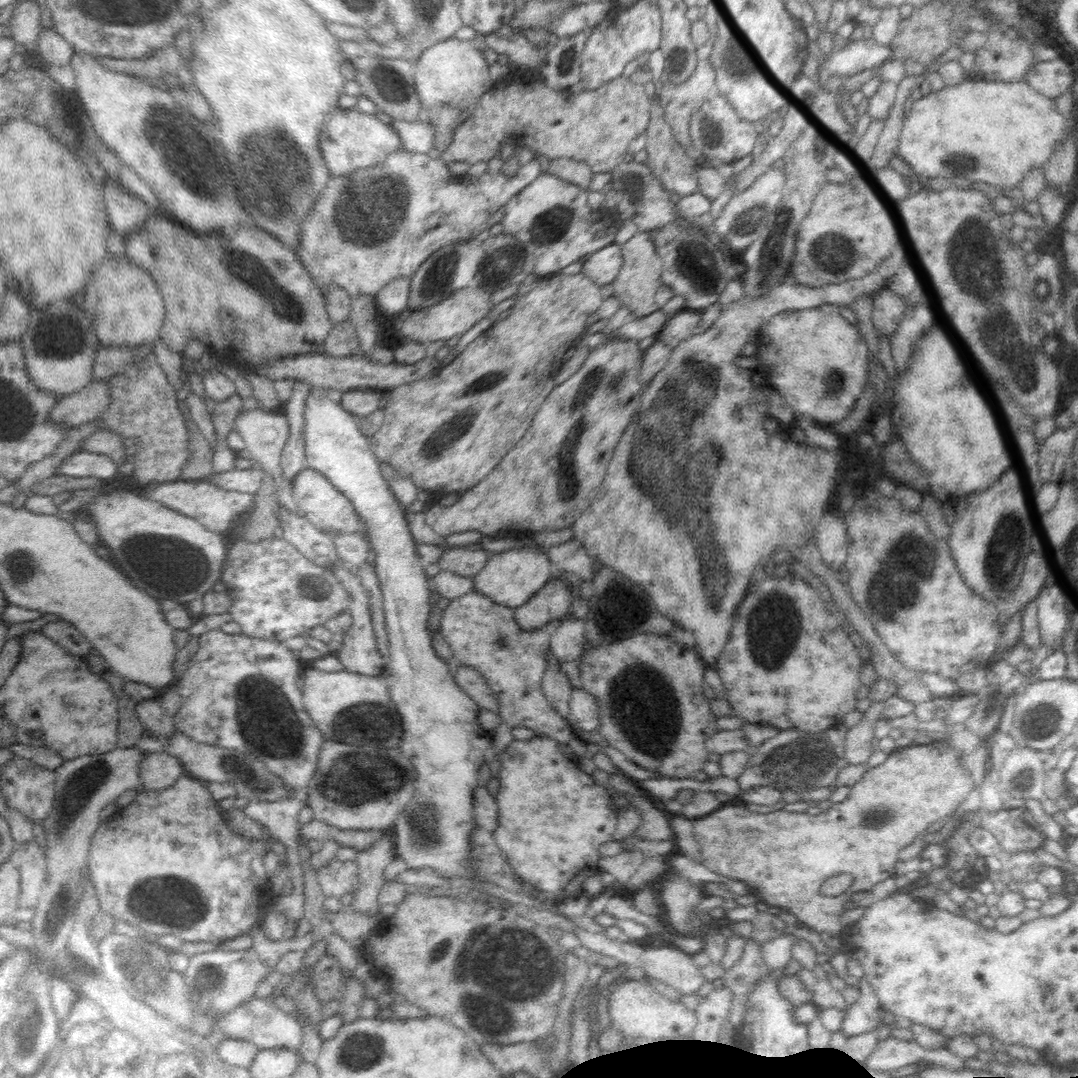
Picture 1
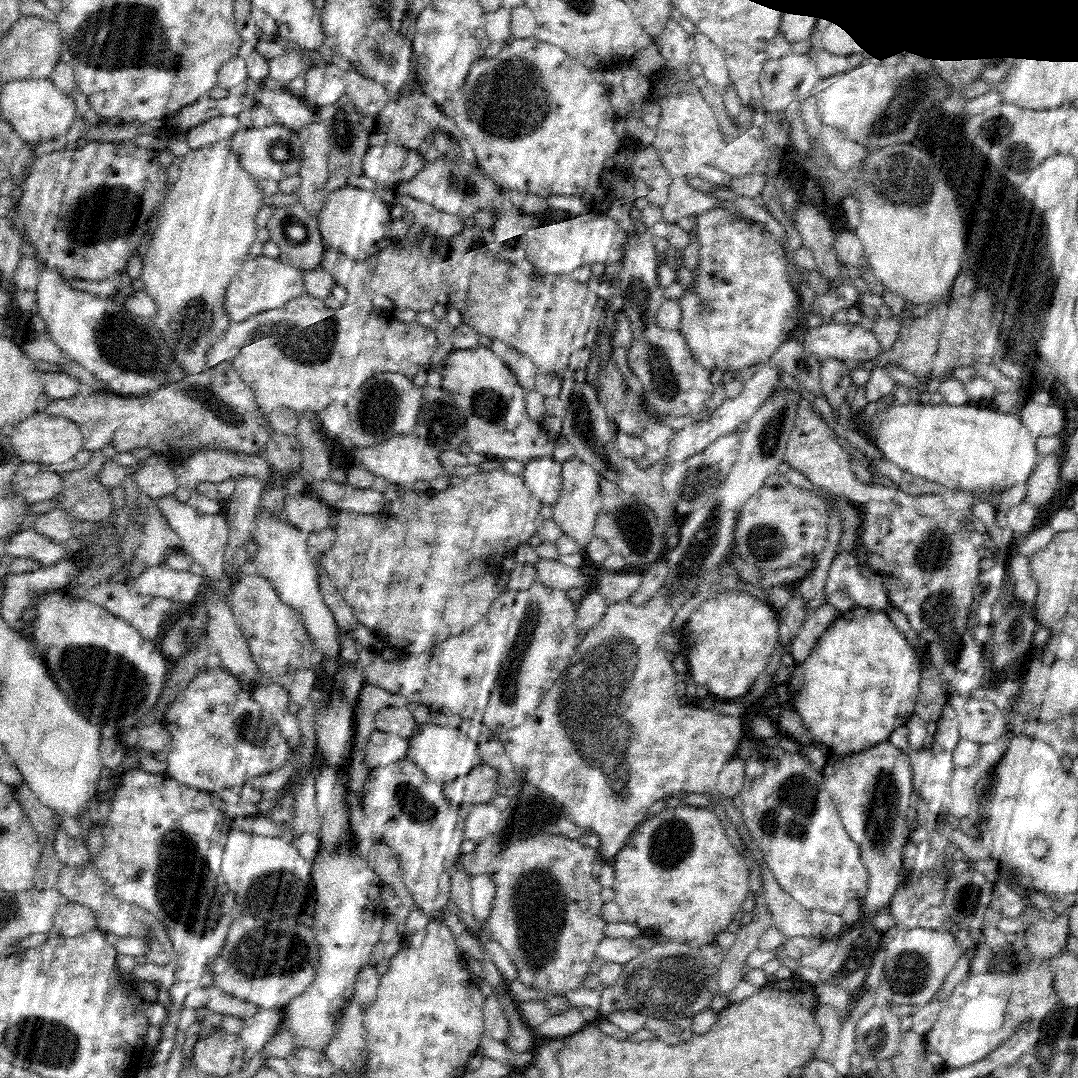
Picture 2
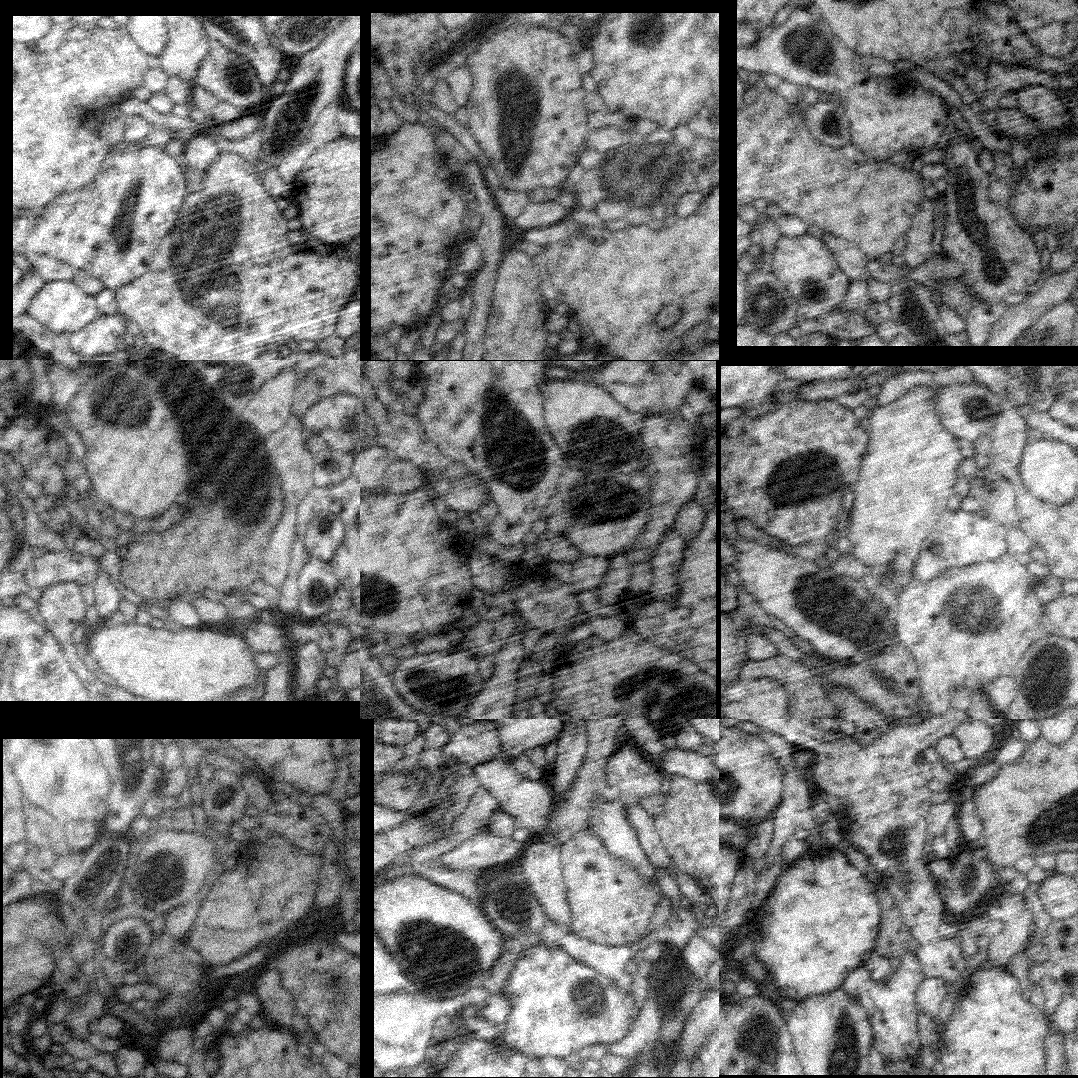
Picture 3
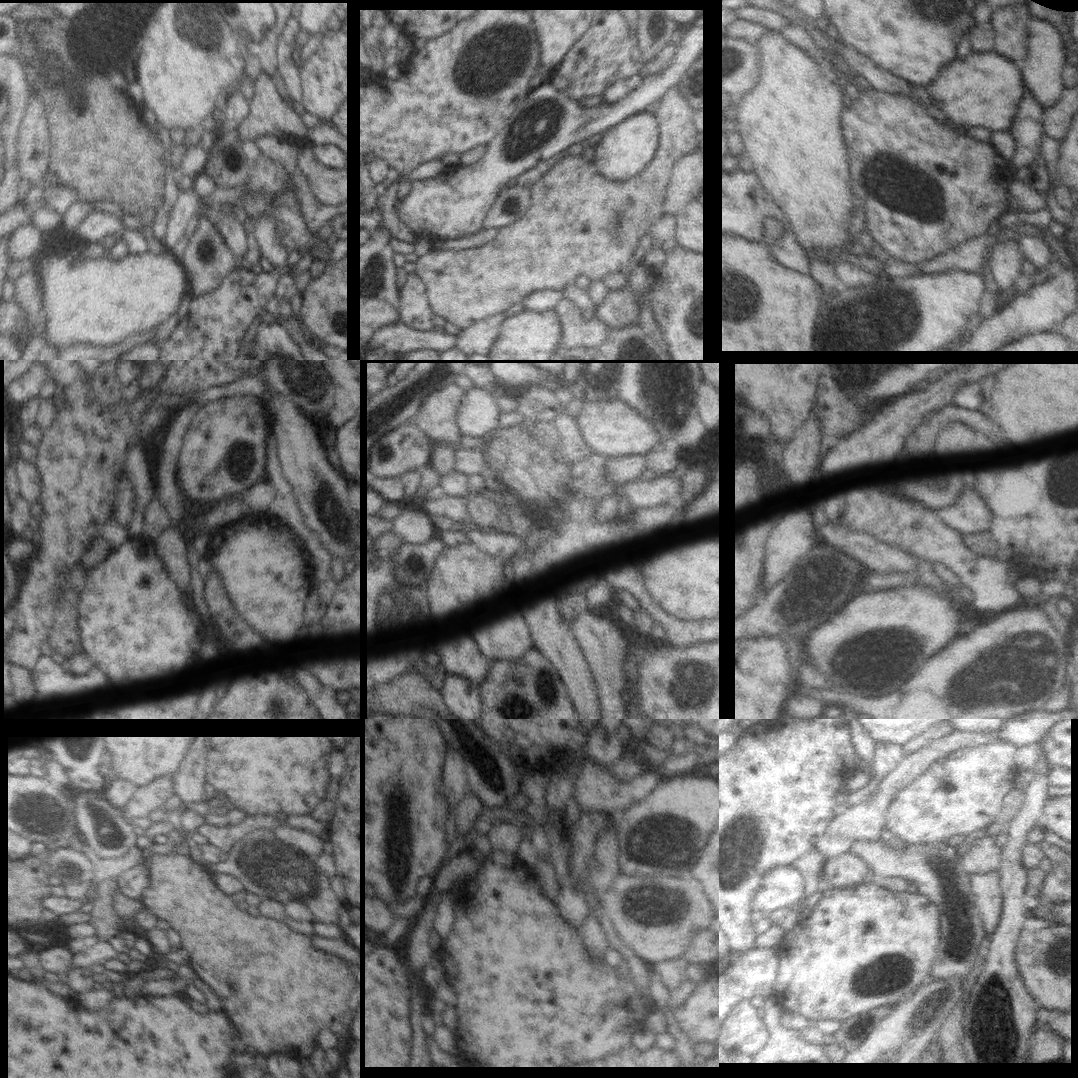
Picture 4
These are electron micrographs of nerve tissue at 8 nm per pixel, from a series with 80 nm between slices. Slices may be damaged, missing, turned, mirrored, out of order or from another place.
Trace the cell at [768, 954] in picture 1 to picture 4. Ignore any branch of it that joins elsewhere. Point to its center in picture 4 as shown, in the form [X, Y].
[285, 1070]

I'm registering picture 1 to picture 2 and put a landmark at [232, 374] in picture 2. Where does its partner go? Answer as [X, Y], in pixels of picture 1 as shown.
[286, 253]

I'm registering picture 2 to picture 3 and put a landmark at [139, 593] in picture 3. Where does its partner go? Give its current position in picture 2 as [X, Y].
[912, 370]

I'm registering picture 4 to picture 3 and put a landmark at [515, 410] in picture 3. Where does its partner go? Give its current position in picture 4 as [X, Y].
[738, 806]

